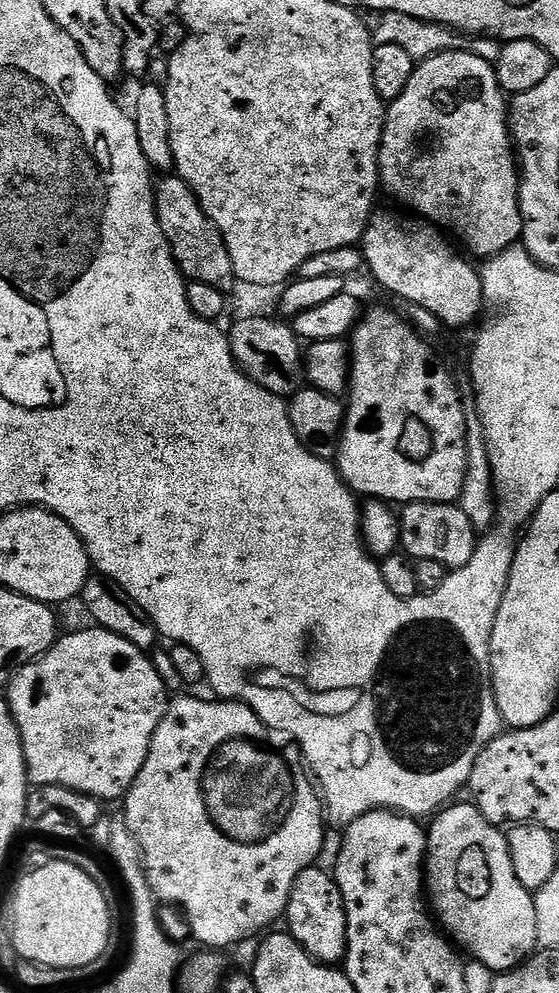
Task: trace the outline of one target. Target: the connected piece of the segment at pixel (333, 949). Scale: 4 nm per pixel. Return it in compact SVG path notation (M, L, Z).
M320 866L302 870L292 887L286 913L287 931L316 959L318 964L336 966L343 961L348 945L346 938L346 910L342 894L331 871L323 872Z

